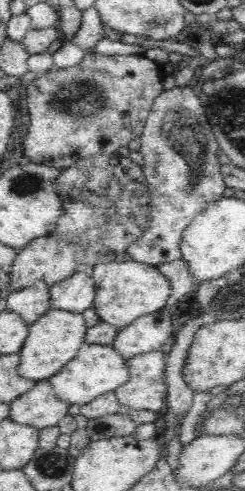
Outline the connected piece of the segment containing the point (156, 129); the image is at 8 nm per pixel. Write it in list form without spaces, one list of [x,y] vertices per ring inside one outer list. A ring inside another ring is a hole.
[[[165,89],[155,99],[140,138],[144,185],[151,196],[151,223],[136,242],[127,246],[126,255],[157,266],[183,257],[180,247],[185,229],[209,204],[223,197],[227,184],[221,174],[218,140],[193,89]]]

